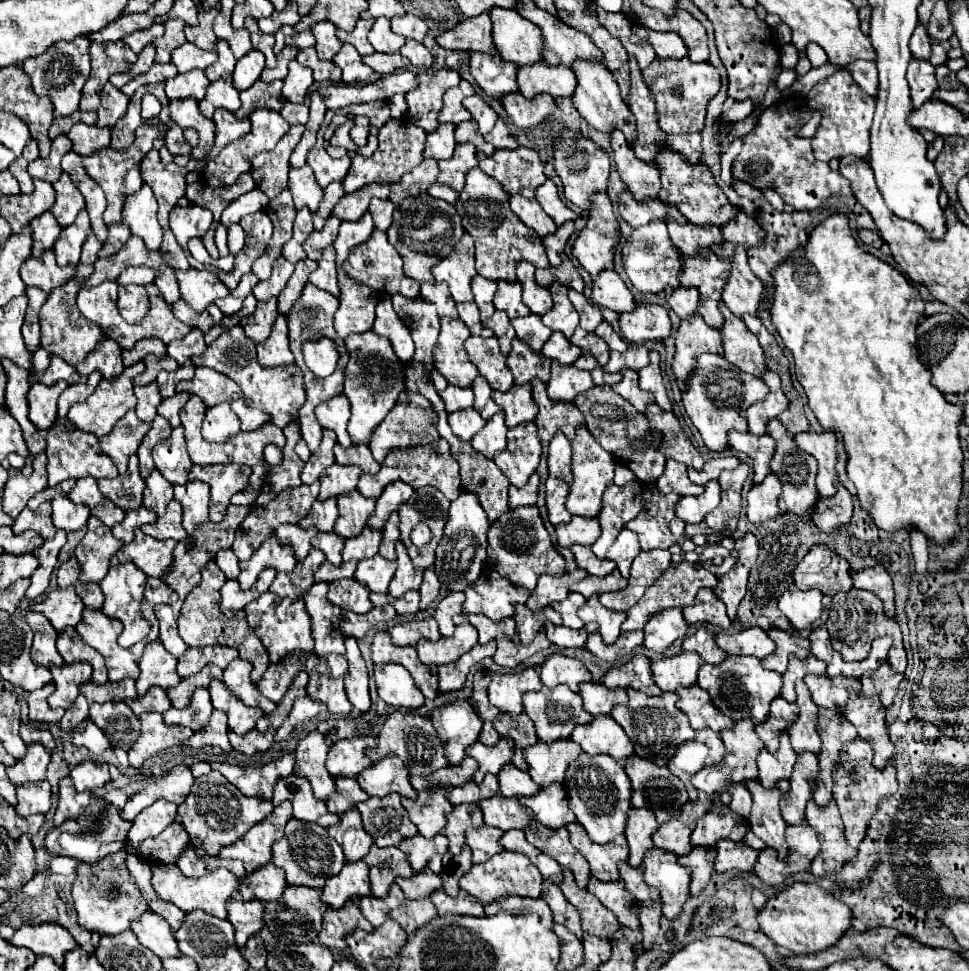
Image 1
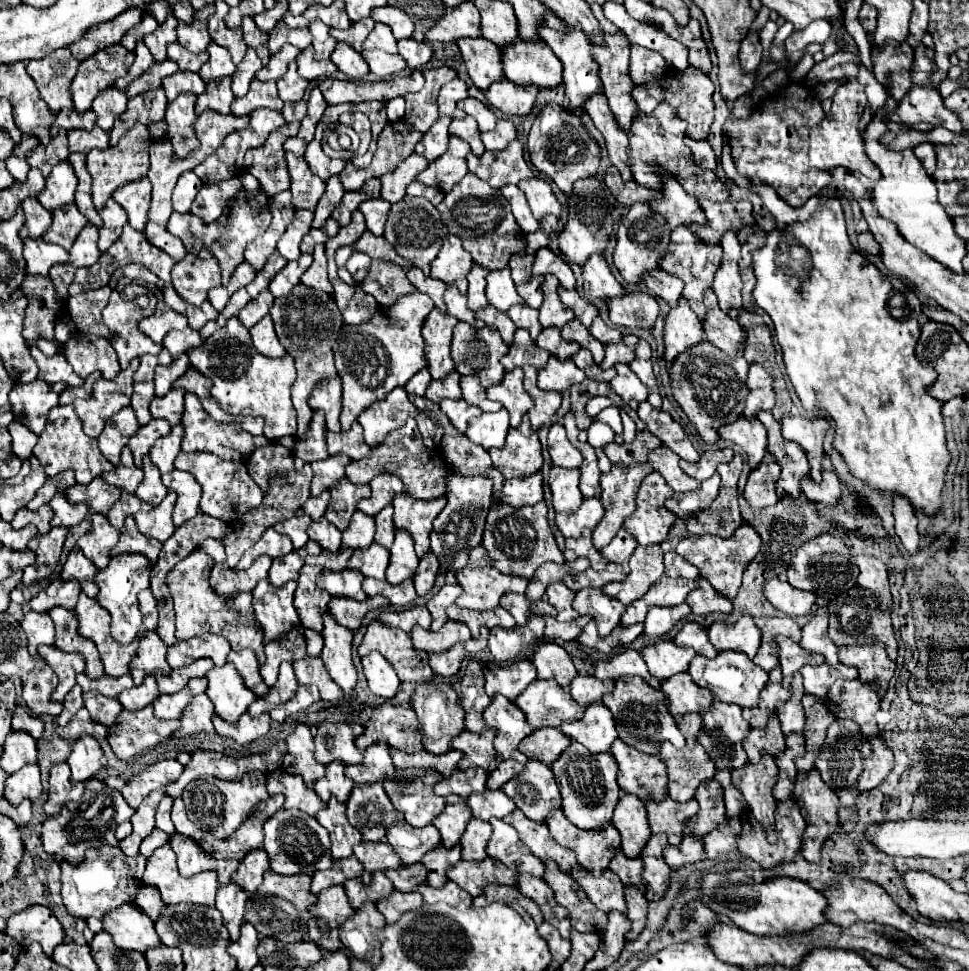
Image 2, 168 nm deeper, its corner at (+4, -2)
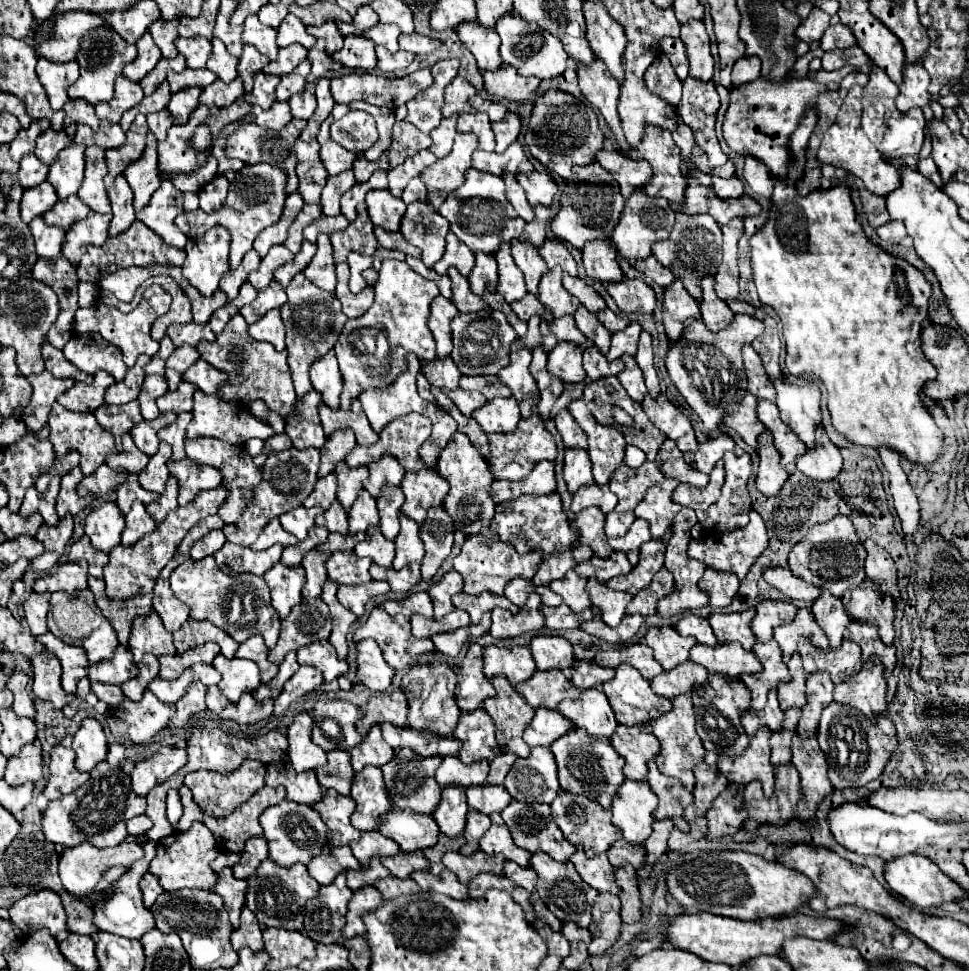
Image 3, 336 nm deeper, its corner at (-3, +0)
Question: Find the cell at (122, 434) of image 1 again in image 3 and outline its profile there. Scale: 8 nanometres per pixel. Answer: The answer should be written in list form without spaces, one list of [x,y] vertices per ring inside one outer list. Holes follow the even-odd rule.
[[[129,401],[125,405],[101,405],[95,411],[95,417],[103,425],[103,429],[107,429],[115,437],[119,451],[121,451],[121,435],[129,433],[139,421],[143,421],[137,401]]]

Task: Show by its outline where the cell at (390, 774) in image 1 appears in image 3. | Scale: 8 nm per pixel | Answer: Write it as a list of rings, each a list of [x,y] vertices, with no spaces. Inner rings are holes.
[[[373,725],[365,739],[351,749],[351,765],[355,771],[361,771],[365,765],[385,765],[389,759],[393,759],[391,745],[381,737],[379,725]]]

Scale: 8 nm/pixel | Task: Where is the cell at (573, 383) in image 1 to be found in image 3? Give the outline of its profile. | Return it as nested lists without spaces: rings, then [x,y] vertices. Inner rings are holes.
[[[559,341],[549,353],[549,363],[547,363],[549,373],[561,377],[563,383],[583,383],[587,377],[581,365],[581,353],[583,353],[581,345]]]

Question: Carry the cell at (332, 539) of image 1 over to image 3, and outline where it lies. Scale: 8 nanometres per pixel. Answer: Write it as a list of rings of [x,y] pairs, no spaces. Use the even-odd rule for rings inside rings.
[[[337,499],[333,501],[333,505],[315,523],[327,527],[329,531],[347,535],[347,511],[341,507],[341,503]]]

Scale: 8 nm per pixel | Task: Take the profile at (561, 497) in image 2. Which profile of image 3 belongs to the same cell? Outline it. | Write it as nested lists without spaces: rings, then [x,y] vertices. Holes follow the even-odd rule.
[[[567,449],[565,451],[563,475],[565,475],[567,487],[571,493],[575,493],[581,485],[595,483],[591,475],[591,461],[585,449]]]

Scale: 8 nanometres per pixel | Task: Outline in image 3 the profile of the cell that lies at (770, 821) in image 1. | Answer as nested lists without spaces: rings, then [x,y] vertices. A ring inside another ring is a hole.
[[[759,729],[751,739],[747,749],[737,755],[719,755],[717,767],[727,777],[727,781],[737,783],[749,783],[749,781],[761,781],[765,787],[765,797],[769,799],[773,795],[773,765],[769,761],[771,749],[769,749],[769,729]]]

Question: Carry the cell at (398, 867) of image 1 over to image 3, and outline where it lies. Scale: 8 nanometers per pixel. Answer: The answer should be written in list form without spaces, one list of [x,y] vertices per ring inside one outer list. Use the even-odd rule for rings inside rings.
[[[377,831],[363,833],[359,841],[353,841],[351,849],[353,849],[353,855],[357,857],[357,861],[363,867],[369,865],[369,859],[373,855],[383,857],[383,855],[393,855],[393,853],[399,853],[401,851],[401,849],[397,849],[397,843],[395,841],[389,841],[387,837],[381,837],[381,833],[377,833]]]

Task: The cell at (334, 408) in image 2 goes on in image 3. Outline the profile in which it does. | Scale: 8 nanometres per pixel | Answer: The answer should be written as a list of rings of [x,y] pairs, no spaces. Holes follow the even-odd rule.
[[[331,349],[327,355],[315,359],[315,363],[309,369],[311,375],[311,385],[313,389],[317,389],[323,397],[323,401],[337,409],[339,407],[339,393],[341,393],[341,373],[337,369],[337,357],[335,351]]]

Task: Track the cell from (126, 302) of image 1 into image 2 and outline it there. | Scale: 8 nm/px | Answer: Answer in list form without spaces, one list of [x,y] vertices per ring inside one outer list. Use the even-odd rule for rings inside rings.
[[[130,285],[130,295],[134,295],[134,293],[146,293],[150,297],[150,305],[146,309],[140,309],[132,299],[122,299],[122,295],[118,293],[118,289],[112,289],[110,303],[102,311],[104,323],[114,333],[114,337],[110,341],[112,341],[112,347],[116,349],[116,353],[118,353],[118,361],[120,361],[122,369],[126,369],[128,363],[134,357],[142,357],[146,353],[158,355],[162,351],[162,345],[152,343],[152,339],[146,337],[138,329],[138,323],[144,317],[148,317],[148,315],[154,313],[156,299],[154,299],[154,295],[148,289],[144,289],[140,285],[134,285],[134,289]]]

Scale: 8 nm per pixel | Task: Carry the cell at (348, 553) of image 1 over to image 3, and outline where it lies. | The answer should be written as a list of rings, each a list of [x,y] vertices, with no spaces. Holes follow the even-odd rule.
[[[361,489],[349,511],[349,533],[367,531],[369,525],[379,525],[379,513],[375,499],[365,489]]]

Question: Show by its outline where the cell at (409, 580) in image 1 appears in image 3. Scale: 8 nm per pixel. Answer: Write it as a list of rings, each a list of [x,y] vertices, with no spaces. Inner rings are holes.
[[[403,513],[399,515],[399,521],[401,521],[401,531],[395,537],[395,559],[393,559],[395,569],[409,565],[409,561],[421,563],[421,557],[425,555],[419,539],[419,525]]]

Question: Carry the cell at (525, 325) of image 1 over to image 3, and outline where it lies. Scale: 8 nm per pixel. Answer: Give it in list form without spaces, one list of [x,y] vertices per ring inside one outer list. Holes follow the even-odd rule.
[[[527,293],[521,301],[513,301],[511,303],[511,309],[519,315],[519,319],[527,321],[531,315],[539,315],[539,317],[545,317],[545,319],[551,319],[547,309],[541,305],[541,301],[533,295],[533,293]]]

